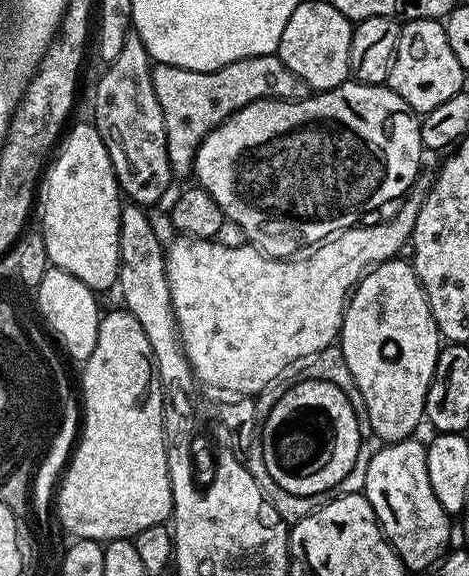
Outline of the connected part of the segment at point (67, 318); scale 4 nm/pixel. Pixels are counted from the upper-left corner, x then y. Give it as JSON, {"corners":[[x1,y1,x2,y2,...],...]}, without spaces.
{"corners":[[49,269,42,277,41,283,34,289,34,295,36,295,36,307,40,310,39,318,43,326,54,336,63,354,69,360,88,359,90,353,94,353,94,345,98,341,98,325,102,314,102,308,96,304,97,292,91,291,82,281,78,281,78,277,70,273]]}

